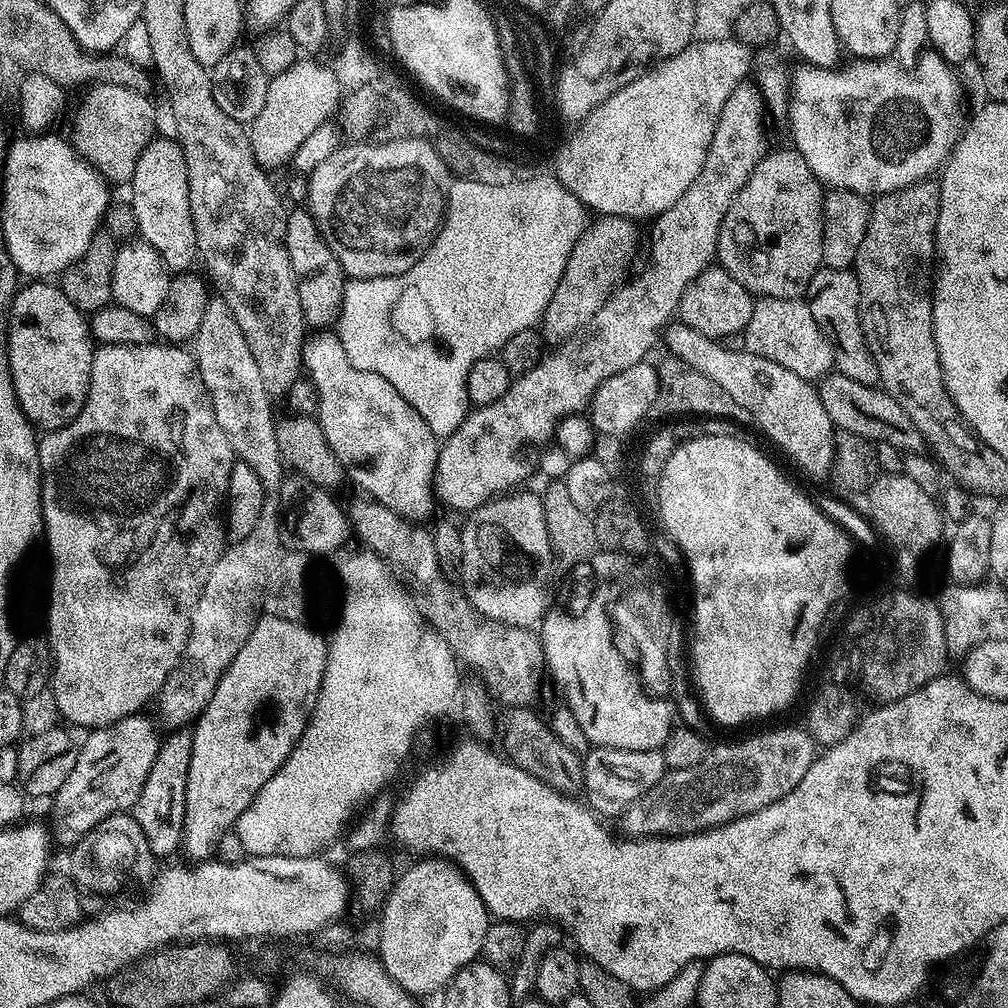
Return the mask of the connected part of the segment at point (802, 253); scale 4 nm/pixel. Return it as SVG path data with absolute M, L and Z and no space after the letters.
M787 147L780 148L777 152L765 151L758 166L754 166L750 178L746 178L746 186L742 186L734 202L730 202L730 210L726 210L726 218L722 222L716 243L719 267L729 272L756 298L801 299L808 292L814 274L820 271L824 262L822 238L826 192L814 170L806 166L806 158L802 158L795 147Z

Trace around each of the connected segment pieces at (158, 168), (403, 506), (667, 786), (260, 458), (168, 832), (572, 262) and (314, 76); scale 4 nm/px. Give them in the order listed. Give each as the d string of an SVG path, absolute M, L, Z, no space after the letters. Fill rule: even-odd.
M153 138L142 150L130 181L130 203L138 218L138 236L162 258L169 273L187 272L198 260L194 218L190 214L190 182L184 151L175 139Z
M320 330L317 336L309 335L304 341L302 364L306 376L316 389L318 419L320 429L326 434L326 442L330 450L338 458L341 469L371 499L386 505L406 520L420 522L423 516L432 512L434 505L433 480L436 474L436 457L438 437L426 426L422 414L386 382L373 372L358 370L346 358L346 350L342 350L339 335L328 330Z
M776 728L761 736L748 736L737 744L720 744L709 747L704 761L690 770L671 770L649 790L638 802L644 811L643 835L646 836L690 836L693 832L703 832L729 824L737 816L749 816L790 794L802 774L818 758L818 744L811 732L800 728Z
M222 297L209 299L198 334L192 339L192 353L211 398L218 426L226 434L233 455L257 474L263 488L263 506L282 508L281 484L286 472L277 442L277 421L270 402L272 396L265 388L265 380L259 373L242 328Z
M177 727L169 731L160 741L160 749L154 758L154 766L142 786L142 794L138 794L138 802L130 809L138 826L142 826L142 834L146 834L146 842L153 856L163 858L171 852L180 852L184 842L184 819L186 818L186 782L190 774L190 758L192 757L192 732L187 727Z
M600 216L585 228L574 250L570 250L566 270L562 270L554 298L550 298L544 311L542 335L549 345L559 346L585 328L592 321L592 315L611 298L629 275L628 267L636 252L636 228L633 221L623 216Z
M297 58L290 70L271 77L266 90L262 114L254 117L248 132L252 153L265 170L273 170L287 161L318 126L329 123L337 115L342 99L342 87L335 70L327 63L319 64L316 58Z

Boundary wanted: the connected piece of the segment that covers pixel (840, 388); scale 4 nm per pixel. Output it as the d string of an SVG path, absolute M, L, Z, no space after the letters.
M833 371L819 381L818 391L826 414L830 414L833 425L841 432L858 434L869 442L883 442L898 446L905 454L923 453L926 445L918 426L910 422L910 414L880 386L862 386L854 378L846 378L841 372Z

